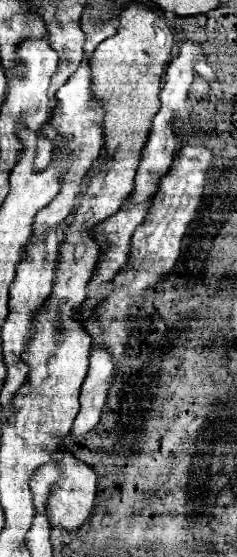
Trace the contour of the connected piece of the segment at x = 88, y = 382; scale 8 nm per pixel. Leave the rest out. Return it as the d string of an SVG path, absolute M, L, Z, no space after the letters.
M105 348L93 350L89 358L89 374L81 388L81 398L79 398L81 410L71 428L73 436L83 436L85 432L97 426L107 398L107 390L113 382L113 374L115 374L113 356Z

